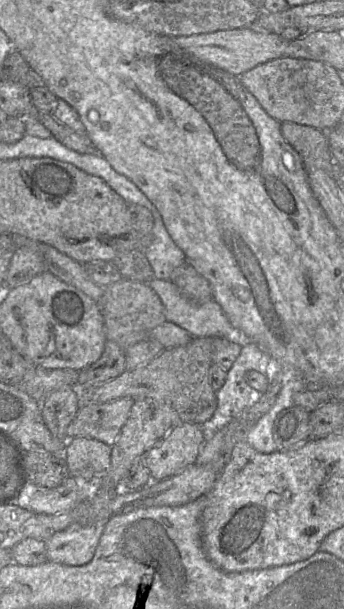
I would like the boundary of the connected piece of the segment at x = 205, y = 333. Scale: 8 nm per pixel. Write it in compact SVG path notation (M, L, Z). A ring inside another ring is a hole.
M154 277L150 282L146 282L159 296L167 321L176 323L187 330L193 337L217 337L224 338L231 342L247 345L248 340L244 334L236 327L232 326L223 312L221 306L214 299L205 303L191 301L173 283Z

